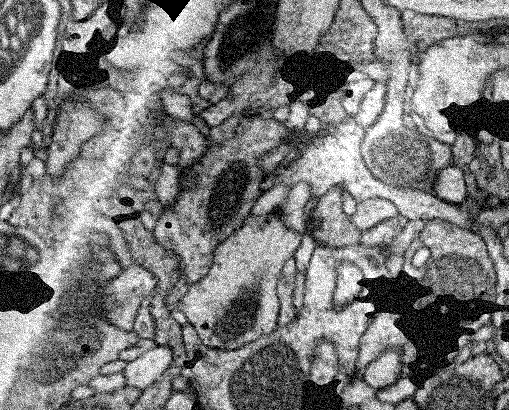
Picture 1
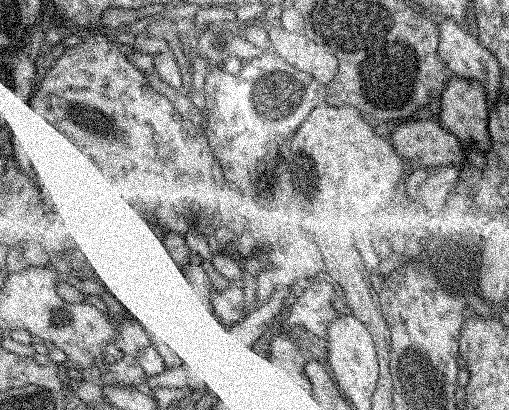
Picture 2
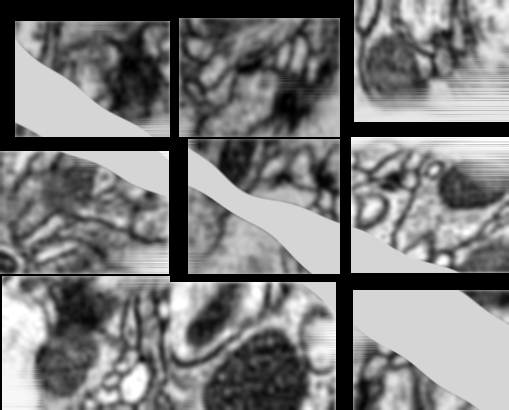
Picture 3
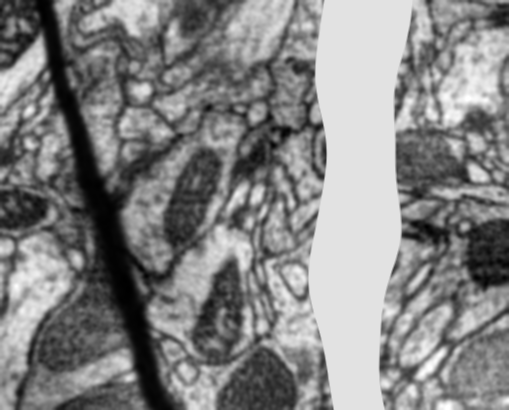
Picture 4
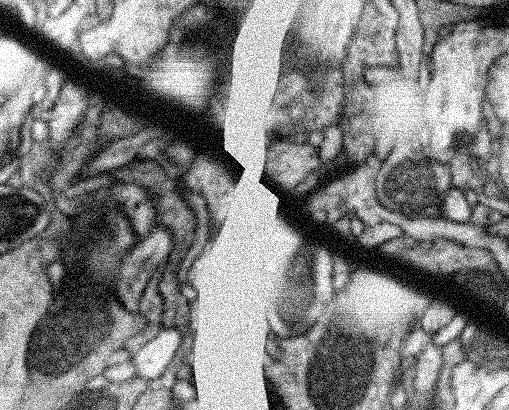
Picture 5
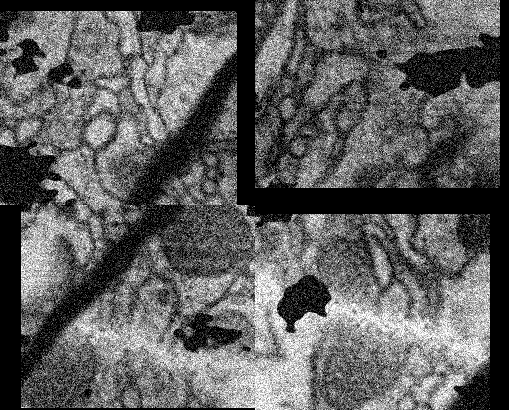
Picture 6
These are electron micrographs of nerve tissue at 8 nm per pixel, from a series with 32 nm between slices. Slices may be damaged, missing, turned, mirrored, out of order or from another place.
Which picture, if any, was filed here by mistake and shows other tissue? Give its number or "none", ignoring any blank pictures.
2

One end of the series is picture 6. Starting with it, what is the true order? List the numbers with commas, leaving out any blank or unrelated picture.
6, 4, 5, 1, 3

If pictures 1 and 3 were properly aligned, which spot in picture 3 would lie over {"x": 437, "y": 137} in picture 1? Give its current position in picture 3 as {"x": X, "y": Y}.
{"x": 419, "y": 47}

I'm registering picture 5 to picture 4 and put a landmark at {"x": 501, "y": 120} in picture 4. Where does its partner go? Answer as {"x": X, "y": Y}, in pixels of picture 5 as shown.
{"x": 484, "y": 141}

